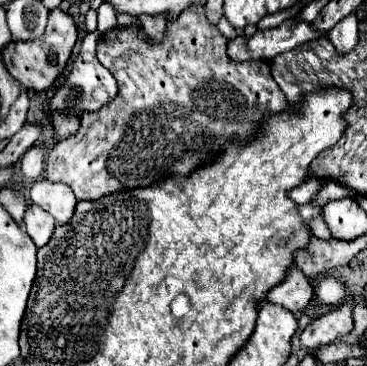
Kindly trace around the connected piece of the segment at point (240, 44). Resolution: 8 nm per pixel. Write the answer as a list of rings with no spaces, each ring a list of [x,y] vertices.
[[[288,19],[282,25],[274,29],[256,31],[252,37],[236,37],[234,41],[228,41],[228,57],[234,61],[244,59],[244,49],[248,51],[250,59],[272,59],[278,53],[292,51],[298,45],[320,37],[308,23],[298,19]]]

